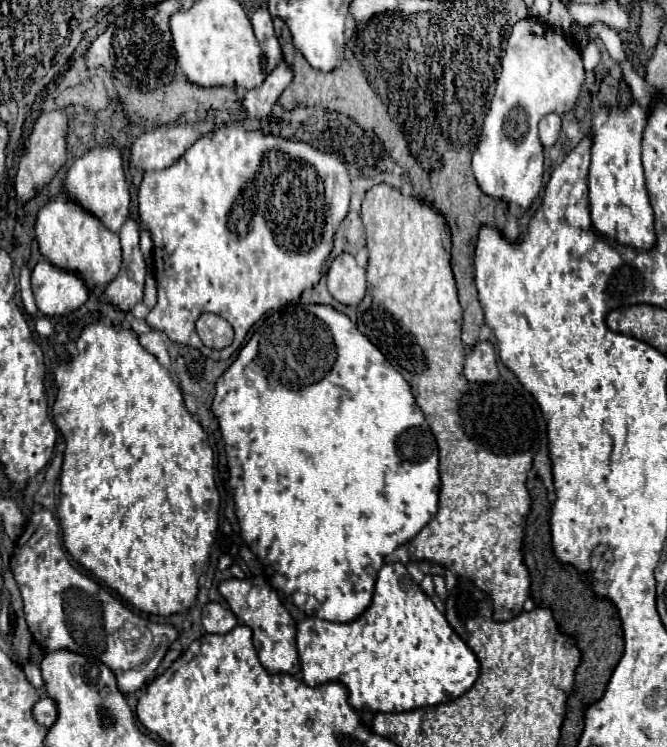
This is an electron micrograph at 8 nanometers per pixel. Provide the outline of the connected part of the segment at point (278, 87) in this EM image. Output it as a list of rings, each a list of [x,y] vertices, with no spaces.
[[[280,59],[280,63],[266,75],[264,83],[260,87],[254,87],[244,93],[240,105],[244,107],[244,113],[250,119],[264,119],[268,117],[272,105],[278,101],[286,85],[292,81],[292,67],[286,63],[286,59]]]

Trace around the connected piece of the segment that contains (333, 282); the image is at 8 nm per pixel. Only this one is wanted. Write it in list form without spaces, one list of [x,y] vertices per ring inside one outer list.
[[[350,253],[338,255],[328,269],[328,291],[344,305],[358,305],[366,291],[366,269]]]

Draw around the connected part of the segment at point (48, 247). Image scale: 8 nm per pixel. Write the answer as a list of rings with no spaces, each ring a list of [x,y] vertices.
[[[56,195],[48,201],[36,219],[36,241],[40,253],[54,265],[66,271],[76,273],[90,291],[106,287],[120,271],[122,263],[122,247],[116,233],[106,229],[102,221],[84,211],[74,201],[64,195]]]

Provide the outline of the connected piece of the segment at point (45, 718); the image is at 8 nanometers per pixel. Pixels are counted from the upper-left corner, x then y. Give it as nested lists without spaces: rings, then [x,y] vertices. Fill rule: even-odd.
[[[42,695],[38,703],[34,703],[34,719],[44,727],[50,727],[56,721],[56,703],[50,697]]]

